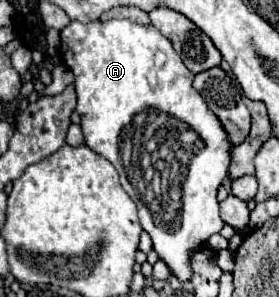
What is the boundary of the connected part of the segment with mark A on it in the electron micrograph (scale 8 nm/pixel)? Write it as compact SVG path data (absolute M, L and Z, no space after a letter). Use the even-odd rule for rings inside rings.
M93 20L89 24L69 22L61 30L61 44L65 48L67 64L75 74L77 88L77 112L81 116L81 130L85 136L85 144L91 146L97 154L107 158L121 176L121 186L131 196L131 200L139 208L139 220L145 232L149 232L153 240L153 248L159 258L171 268L171 272L179 280L191 278L191 254L199 250L205 240L219 232L225 222L219 216L217 204L217 188L229 170L231 160L231 144L227 142L227 132L219 126L219 120L199 94L193 90L193 74L183 66L181 58L175 54L171 42L155 30L155 26L139 26L131 20ZM157 130L157 144L151 144L147 150L145 132ZM135 132L135 162L133 166L125 166L121 158L121 134ZM129 170L133 170L135 178L129 178Z

